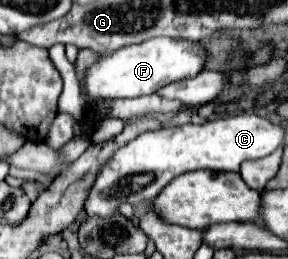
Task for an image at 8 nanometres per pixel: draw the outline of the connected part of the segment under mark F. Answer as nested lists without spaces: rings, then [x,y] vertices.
[[[152,38],[142,44],[132,44],[116,50],[114,54],[102,56],[90,72],[86,72],[86,92],[90,98],[138,98],[152,94],[166,84],[186,80],[188,76],[198,76],[208,64],[208,54],[200,42],[190,40],[170,40]]]

